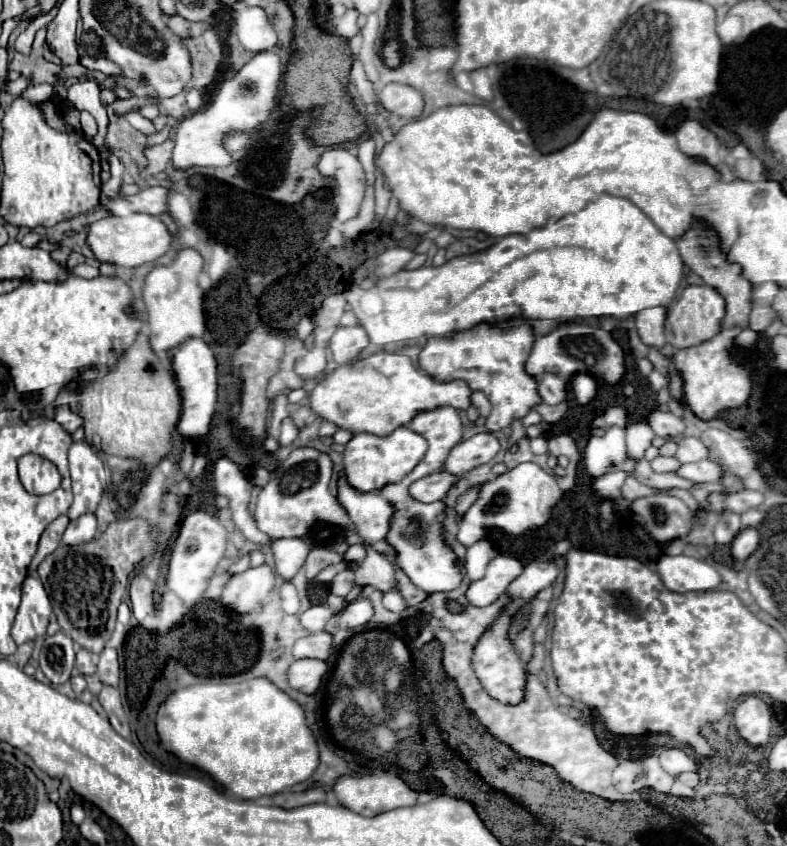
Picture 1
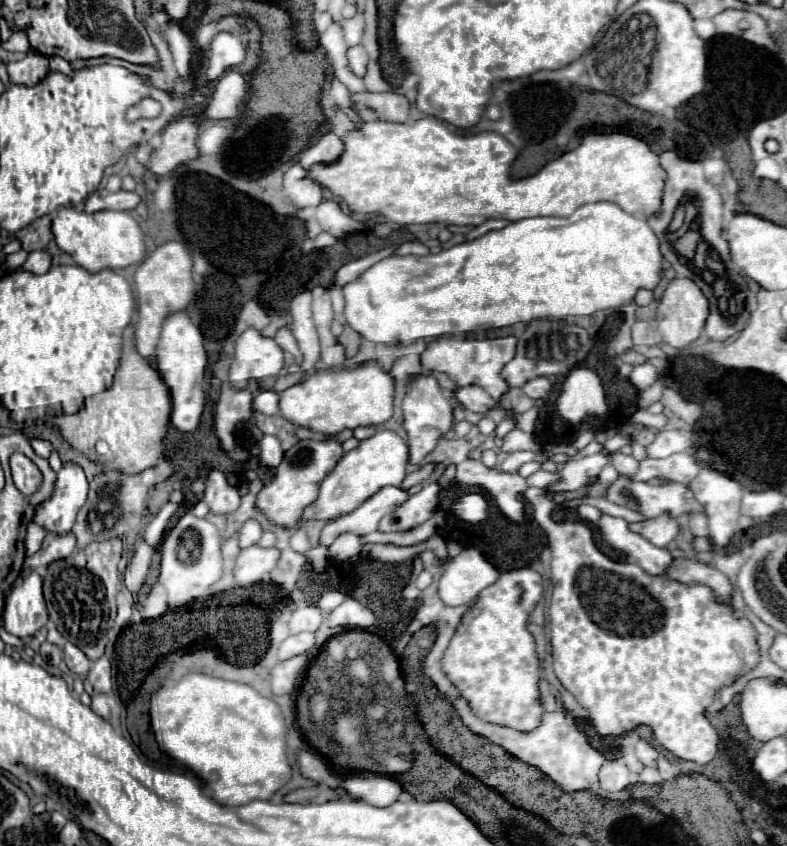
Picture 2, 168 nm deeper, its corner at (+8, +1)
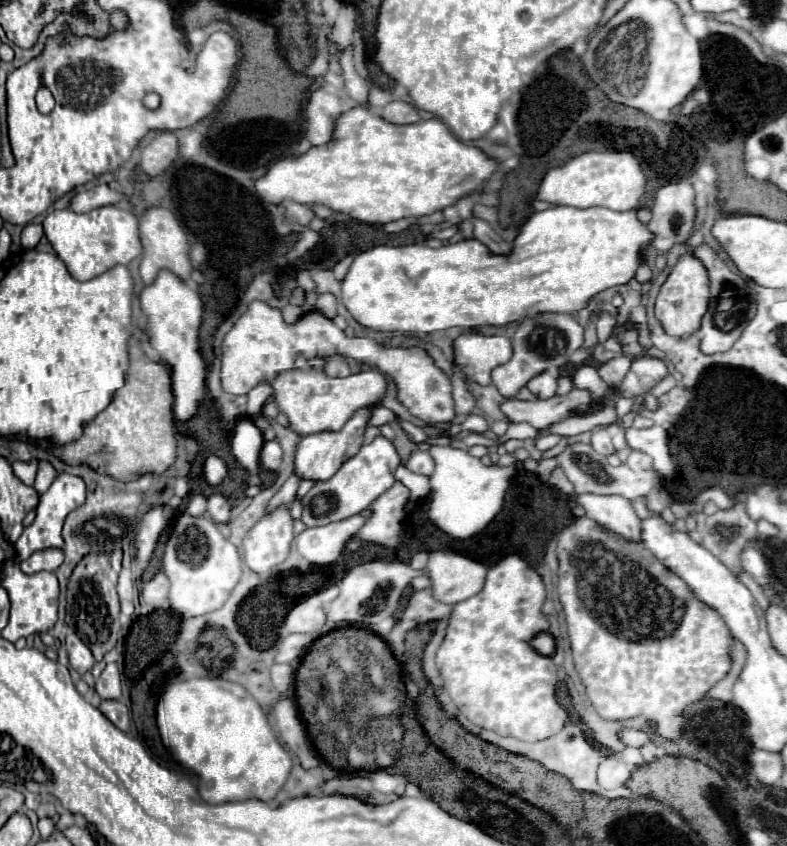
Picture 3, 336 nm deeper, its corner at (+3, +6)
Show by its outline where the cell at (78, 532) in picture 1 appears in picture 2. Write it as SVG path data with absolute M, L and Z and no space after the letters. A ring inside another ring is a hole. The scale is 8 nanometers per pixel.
M69 532L67 536L55 536L47 534L41 550L33 556L25 558L23 570L37 570L49 566L49 562L55 562L57 558L67 558L75 550L75 536Z

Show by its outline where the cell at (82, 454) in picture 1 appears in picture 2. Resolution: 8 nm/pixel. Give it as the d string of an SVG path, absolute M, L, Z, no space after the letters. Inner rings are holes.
M67 464L57 472L57 482L53 486L53 496L37 506L33 522L45 526L51 534L67 534L79 508L87 500L87 478L77 464Z

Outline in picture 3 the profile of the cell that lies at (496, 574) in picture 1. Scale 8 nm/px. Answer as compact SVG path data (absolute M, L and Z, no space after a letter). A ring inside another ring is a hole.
M432 551L428 559L434 597L442 603L460 603L482 589L488 567L456 551Z

